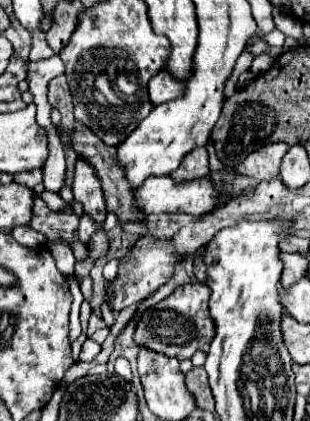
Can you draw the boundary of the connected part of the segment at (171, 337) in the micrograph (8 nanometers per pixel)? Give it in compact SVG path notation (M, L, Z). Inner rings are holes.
M188 282L176 288L166 300L158 302L154 308L142 314L138 322L134 340L138 346L146 346L154 352L162 352L166 356L174 356L180 362L190 360L196 350L206 352L214 338L214 320L210 318L208 310L210 288L202 282Z

